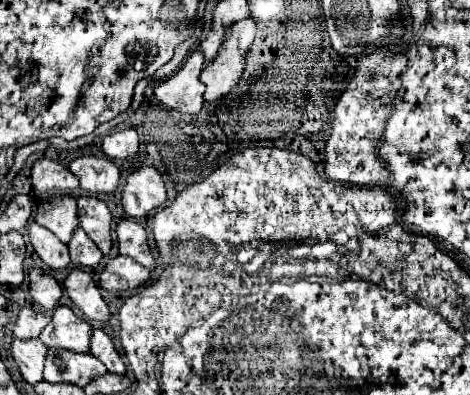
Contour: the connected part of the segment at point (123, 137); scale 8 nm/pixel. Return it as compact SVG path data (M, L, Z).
M121 130L103 138L103 152L115 160L129 160L139 152L139 136L135 130Z

